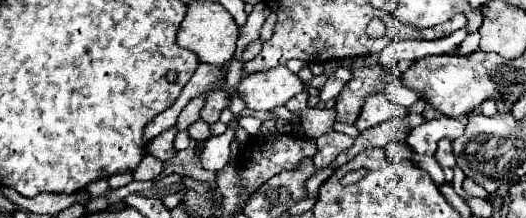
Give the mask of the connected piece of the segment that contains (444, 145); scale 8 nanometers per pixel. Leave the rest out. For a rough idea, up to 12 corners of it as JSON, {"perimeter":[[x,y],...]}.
{"perimeter":[[442,138],[438,142],[436,160],[442,166],[454,168],[452,140]]}

